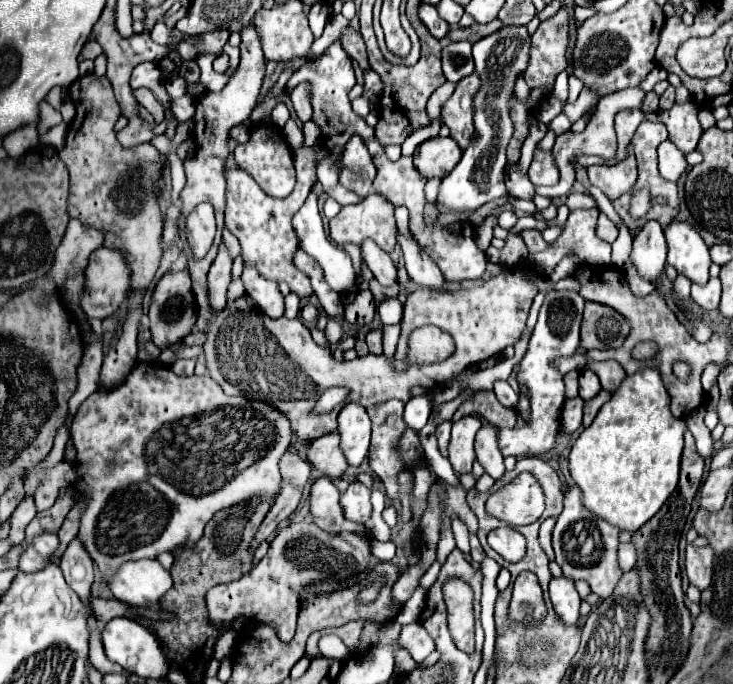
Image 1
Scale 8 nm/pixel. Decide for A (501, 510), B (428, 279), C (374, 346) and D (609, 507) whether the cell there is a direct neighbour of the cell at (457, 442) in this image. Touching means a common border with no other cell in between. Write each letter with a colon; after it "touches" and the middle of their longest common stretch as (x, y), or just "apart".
A: apart
B: apart
C: apart
D: apart

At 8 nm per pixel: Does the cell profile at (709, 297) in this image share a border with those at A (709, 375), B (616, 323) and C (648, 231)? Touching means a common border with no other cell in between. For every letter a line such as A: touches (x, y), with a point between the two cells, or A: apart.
A: apart
B: apart
C: apart

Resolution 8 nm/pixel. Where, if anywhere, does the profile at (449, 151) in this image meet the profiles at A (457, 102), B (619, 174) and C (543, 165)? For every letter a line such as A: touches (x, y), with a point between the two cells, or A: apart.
A: touches (456, 142)
B: apart
C: apart

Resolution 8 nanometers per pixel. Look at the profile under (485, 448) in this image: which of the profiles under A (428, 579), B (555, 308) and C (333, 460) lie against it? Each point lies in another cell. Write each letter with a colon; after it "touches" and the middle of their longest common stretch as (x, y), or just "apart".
A: apart
B: touches (498, 443)
C: apart

